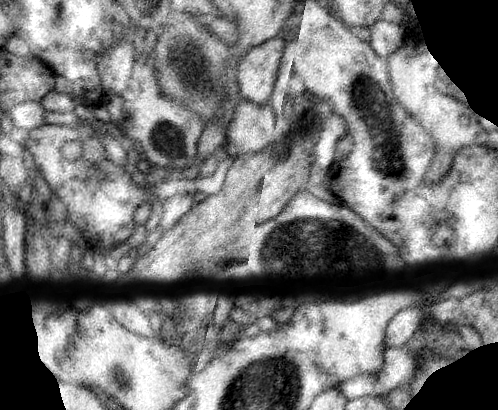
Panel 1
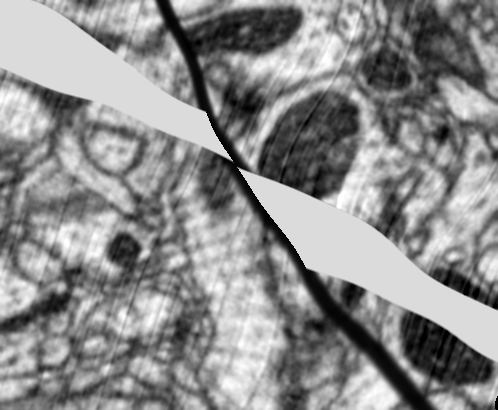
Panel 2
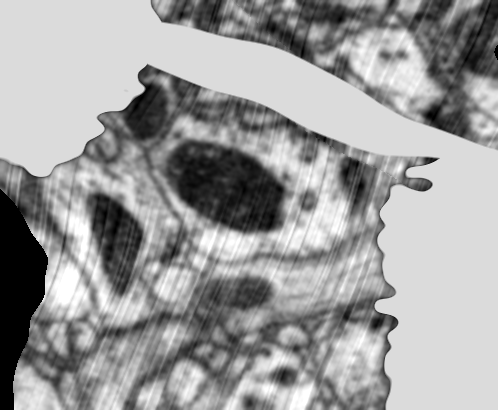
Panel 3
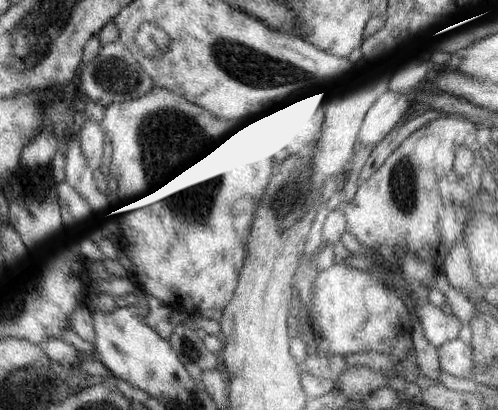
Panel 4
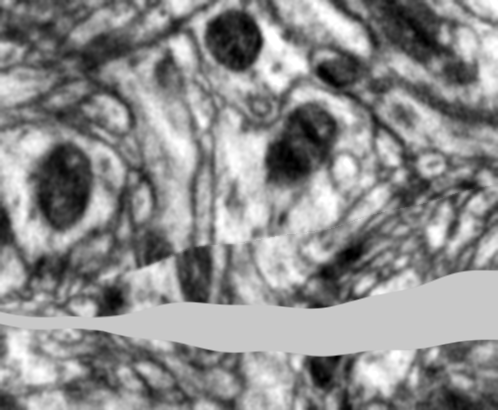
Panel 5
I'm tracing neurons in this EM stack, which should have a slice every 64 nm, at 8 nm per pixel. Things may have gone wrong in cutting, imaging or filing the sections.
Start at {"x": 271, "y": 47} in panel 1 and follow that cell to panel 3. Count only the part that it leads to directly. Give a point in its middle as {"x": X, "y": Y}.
{"x": 187, "y": 375}

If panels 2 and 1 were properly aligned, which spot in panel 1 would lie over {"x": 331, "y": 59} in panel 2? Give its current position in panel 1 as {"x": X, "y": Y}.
{"x": 396, "y": 229}

